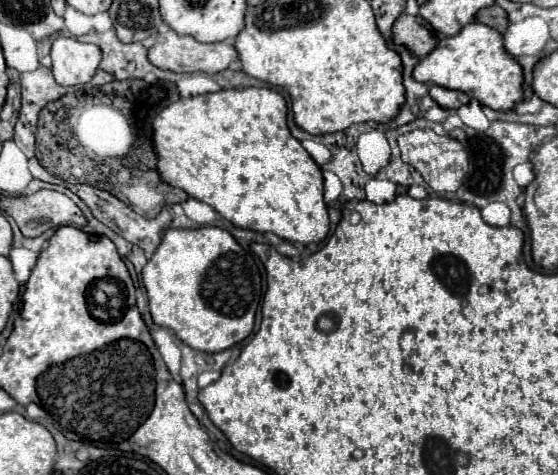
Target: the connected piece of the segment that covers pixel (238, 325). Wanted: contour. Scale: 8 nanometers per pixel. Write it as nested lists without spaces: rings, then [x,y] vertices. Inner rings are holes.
[[[198,227],[198,229],[168,229],[162,243],[142,269],[142,281],[150,301],[150,313],[156,325],[168,327],[188,347],[218,353],[240,341],[244,341],[254,329],[254,317],[262,299],[260,273],[252,253],[242,249],[236,239],[220,227]]]

